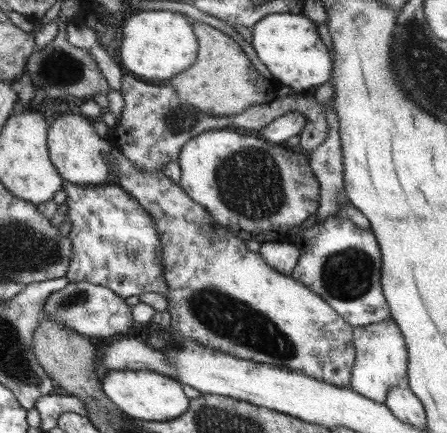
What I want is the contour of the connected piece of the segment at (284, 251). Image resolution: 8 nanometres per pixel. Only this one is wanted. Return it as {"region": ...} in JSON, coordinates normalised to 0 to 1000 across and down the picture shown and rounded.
{"region":[[[642,550],[584,561],[579,584],[615,626],[644,637],[651,637],[671,591],[667,570]]]}

